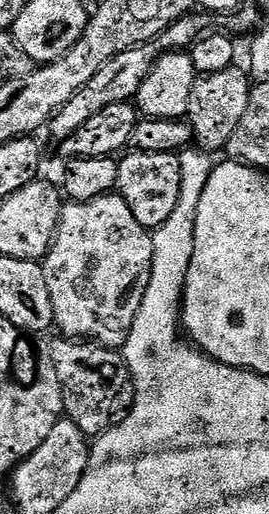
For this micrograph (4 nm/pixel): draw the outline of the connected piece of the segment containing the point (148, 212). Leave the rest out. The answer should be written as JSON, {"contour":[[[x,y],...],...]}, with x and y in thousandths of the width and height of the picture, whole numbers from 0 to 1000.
{"contour":[[[517,292],[472,298],[468,304],[468,309],[439,315],[435,375],[476,397],[491,420],[506,424],[506,436],[520,436],[539,447],[580,449],[625,430],[639,412],[654,412],[654,397],[669,397],[677,309],[662,300]]]}

